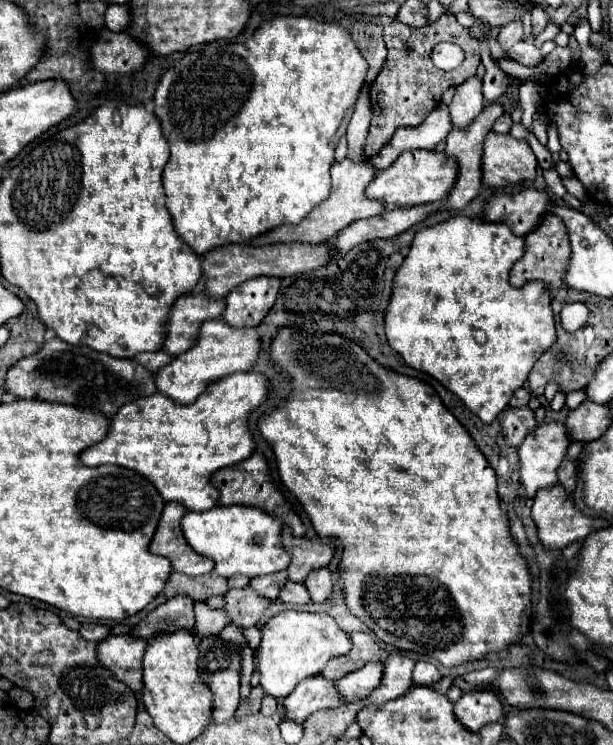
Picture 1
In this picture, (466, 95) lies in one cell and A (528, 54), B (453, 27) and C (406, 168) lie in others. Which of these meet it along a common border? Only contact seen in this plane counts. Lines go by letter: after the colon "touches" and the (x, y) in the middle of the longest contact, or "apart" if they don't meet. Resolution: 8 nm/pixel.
A: apart
B: touches (465, 79)
C: apart

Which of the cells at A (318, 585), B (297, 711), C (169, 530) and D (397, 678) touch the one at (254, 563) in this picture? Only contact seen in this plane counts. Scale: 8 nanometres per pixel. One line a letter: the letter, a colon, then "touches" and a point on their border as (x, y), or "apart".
A: apart
B: apart
C: touches (193, 547)
D: apart

